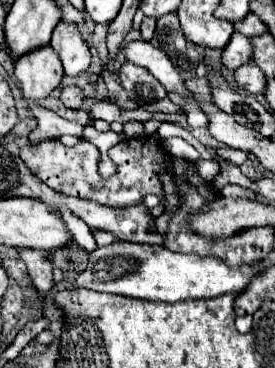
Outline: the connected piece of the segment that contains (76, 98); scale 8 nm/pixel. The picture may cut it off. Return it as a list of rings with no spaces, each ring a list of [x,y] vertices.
[[[70,84],[70,86],[64,86],[60,90],[60,100],[64,102],[66,108],[82,108],[84,96],[82,96],[82,90],[78,86]]]

